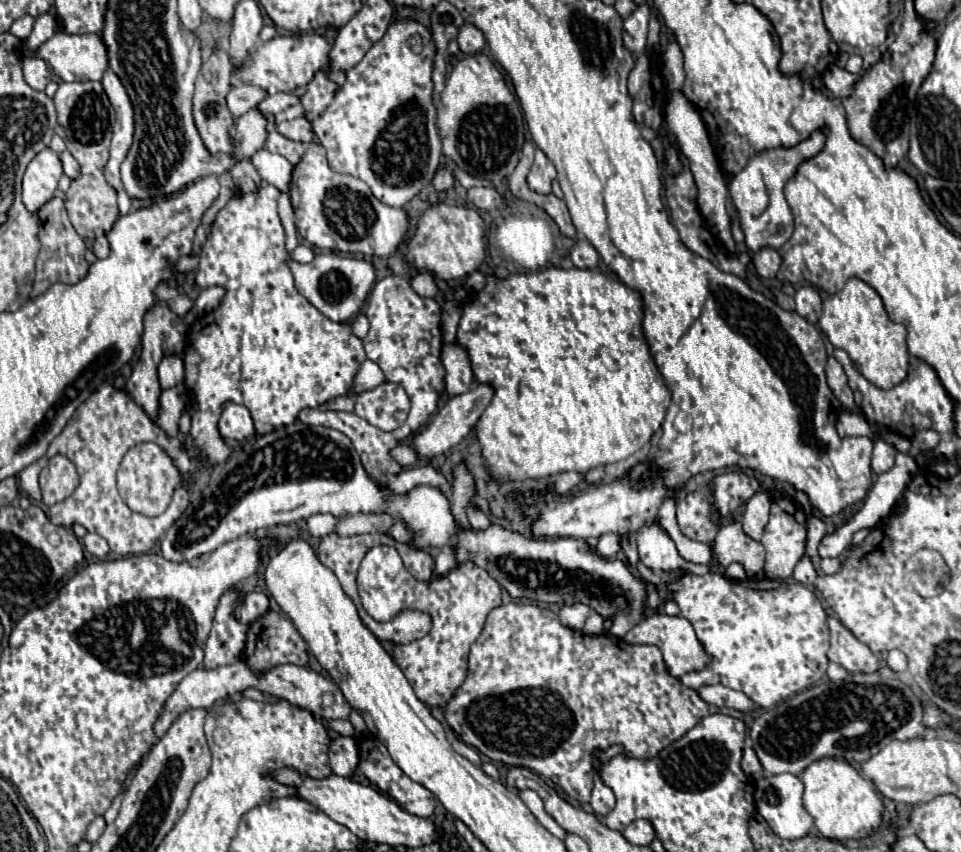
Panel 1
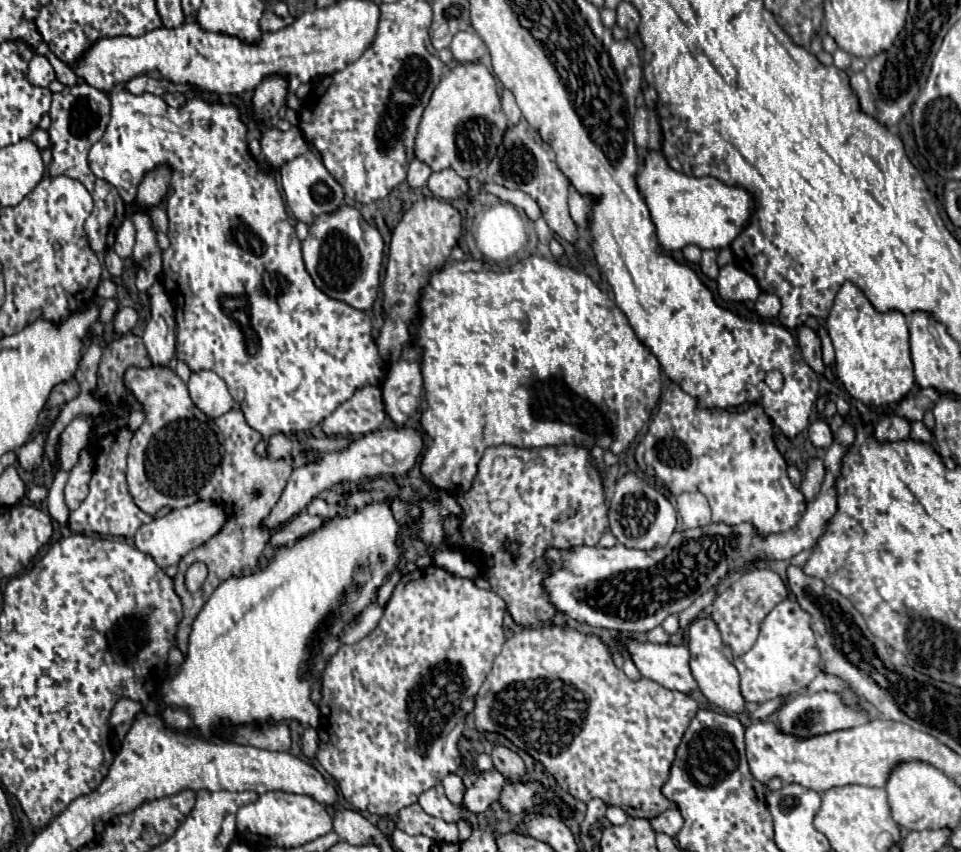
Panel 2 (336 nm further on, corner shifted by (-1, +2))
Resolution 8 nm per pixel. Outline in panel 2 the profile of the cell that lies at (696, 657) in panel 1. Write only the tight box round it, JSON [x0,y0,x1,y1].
[688,618,746,714]

